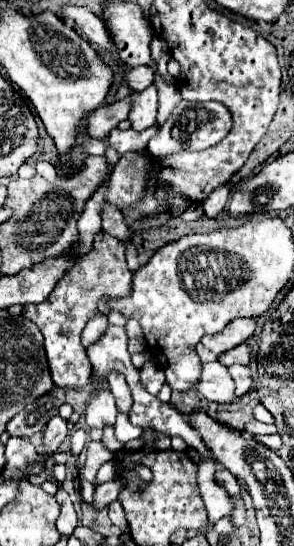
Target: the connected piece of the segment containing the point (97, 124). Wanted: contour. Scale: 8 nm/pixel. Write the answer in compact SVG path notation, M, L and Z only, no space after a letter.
M130 91L130 95L126 95L124 99L114 101L110 105L102 105L96 111L92 111L92 115L88 115L88 119L84 119L84 125L90 133L90 137L104 139L120 121L128 119L128 113L132 107L132 95L136 95L136 91Z

